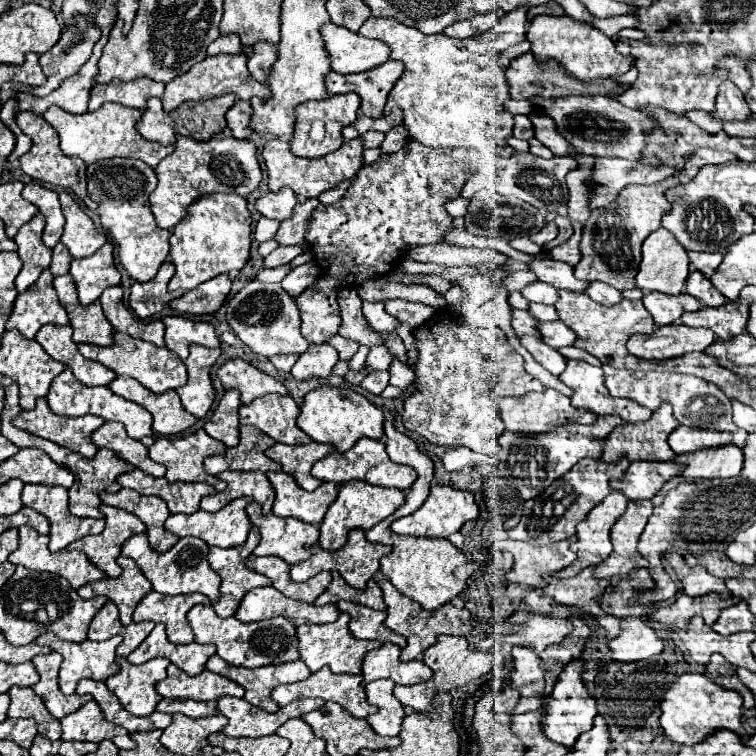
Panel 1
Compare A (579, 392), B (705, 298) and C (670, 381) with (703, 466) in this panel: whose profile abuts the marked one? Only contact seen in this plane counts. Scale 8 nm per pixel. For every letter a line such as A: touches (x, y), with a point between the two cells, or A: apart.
A: apart
B: apart
C: touches (736, 445)

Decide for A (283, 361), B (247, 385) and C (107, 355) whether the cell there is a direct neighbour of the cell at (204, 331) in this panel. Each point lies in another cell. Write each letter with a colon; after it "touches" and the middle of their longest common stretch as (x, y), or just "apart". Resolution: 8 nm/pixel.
A: apart
B: apart
C: touches (175, 353)

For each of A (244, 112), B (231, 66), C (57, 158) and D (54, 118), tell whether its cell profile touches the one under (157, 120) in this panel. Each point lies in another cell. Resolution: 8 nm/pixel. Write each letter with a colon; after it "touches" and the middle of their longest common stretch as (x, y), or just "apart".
A: touches (226, 114)
B: touches (195, 101)
C: apart
D: touches (145, 137)

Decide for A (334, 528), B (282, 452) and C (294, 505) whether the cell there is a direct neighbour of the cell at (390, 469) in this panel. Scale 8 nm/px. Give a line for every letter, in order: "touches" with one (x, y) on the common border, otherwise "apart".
A: touches (371, 484)
B: touches (314, 463)
C: touches (331, 481)

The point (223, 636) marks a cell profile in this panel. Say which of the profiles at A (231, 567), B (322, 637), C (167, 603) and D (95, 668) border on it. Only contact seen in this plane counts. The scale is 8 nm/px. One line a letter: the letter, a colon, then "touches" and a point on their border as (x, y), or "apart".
A: touches (219, 615)
B: touches (298, 642)
C: touches (190, 622)
D: apart

